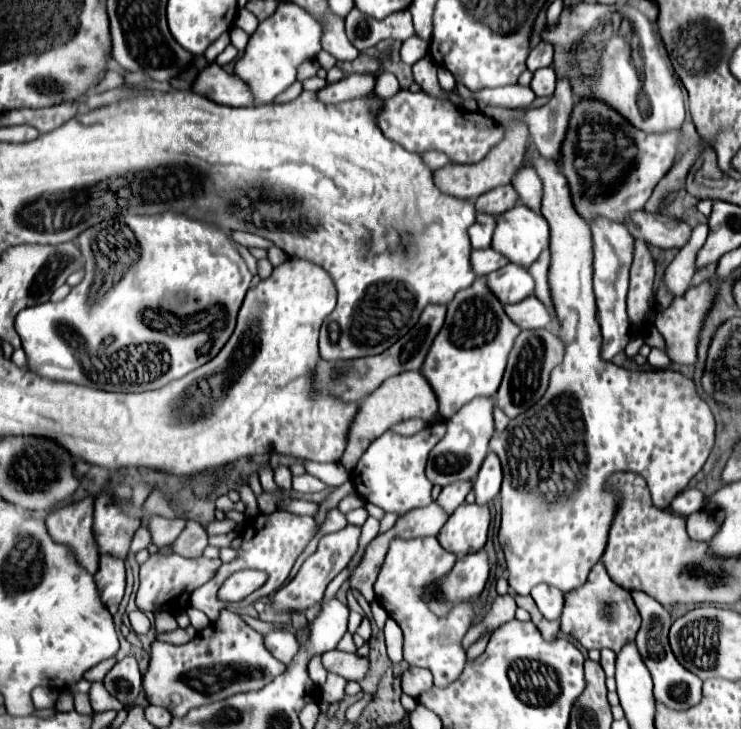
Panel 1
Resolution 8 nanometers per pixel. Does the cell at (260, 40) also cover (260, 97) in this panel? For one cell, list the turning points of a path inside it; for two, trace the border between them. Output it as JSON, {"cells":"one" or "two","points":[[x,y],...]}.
{"cells":"one","points":[[267,68]]}

